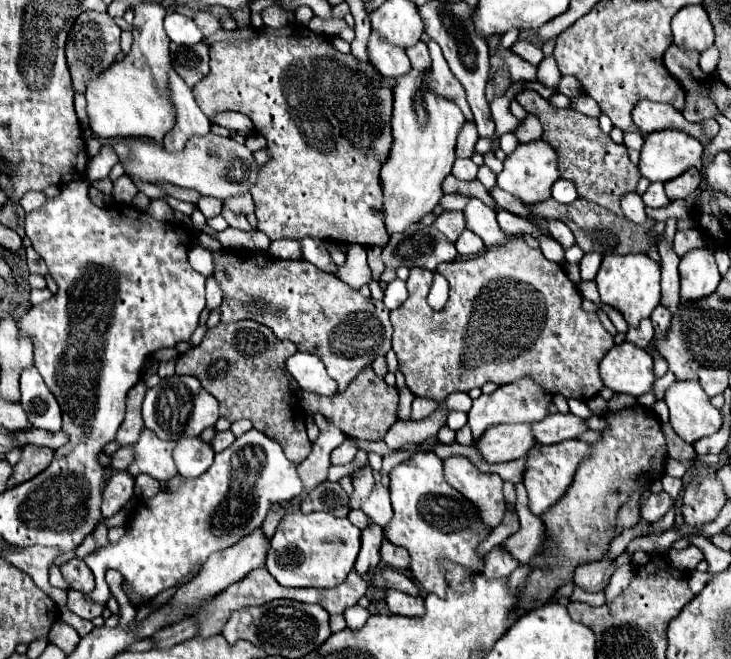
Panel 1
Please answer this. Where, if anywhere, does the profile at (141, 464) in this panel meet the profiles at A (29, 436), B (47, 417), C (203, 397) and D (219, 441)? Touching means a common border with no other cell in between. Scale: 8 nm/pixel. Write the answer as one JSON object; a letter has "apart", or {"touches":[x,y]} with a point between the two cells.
{"A":"apart","B":"apart","C":{"touches":[157,435]},"D":"apart"}

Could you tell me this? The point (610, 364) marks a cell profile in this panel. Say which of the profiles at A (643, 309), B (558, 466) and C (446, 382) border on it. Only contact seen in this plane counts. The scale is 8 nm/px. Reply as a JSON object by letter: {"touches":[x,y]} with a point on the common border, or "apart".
{"A":"apart","B":"apart","C":{"touches":[599,364]}}

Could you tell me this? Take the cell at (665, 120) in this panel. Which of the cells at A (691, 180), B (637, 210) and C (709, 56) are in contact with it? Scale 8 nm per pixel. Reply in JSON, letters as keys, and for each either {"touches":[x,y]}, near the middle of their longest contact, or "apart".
{"A":"apart","B":"apart","C":"apart"}

